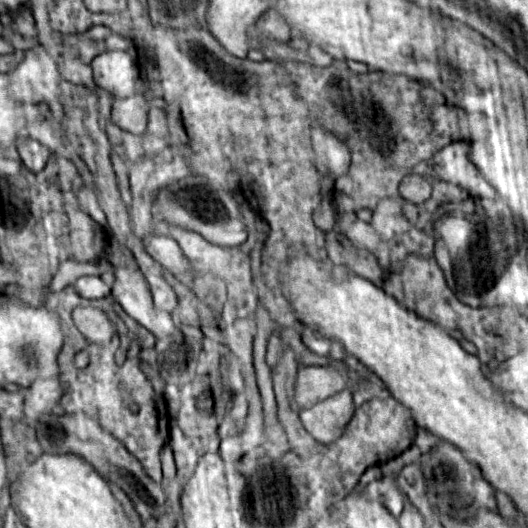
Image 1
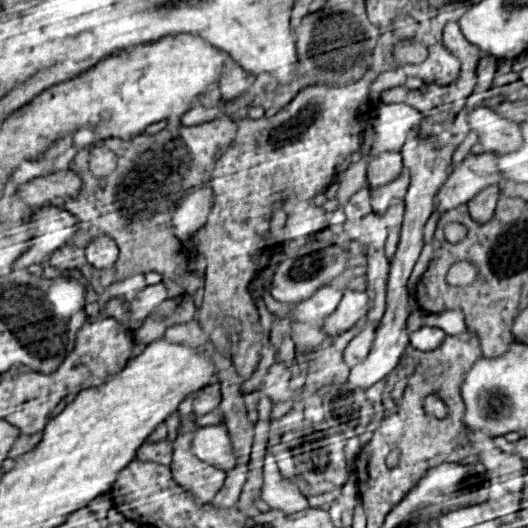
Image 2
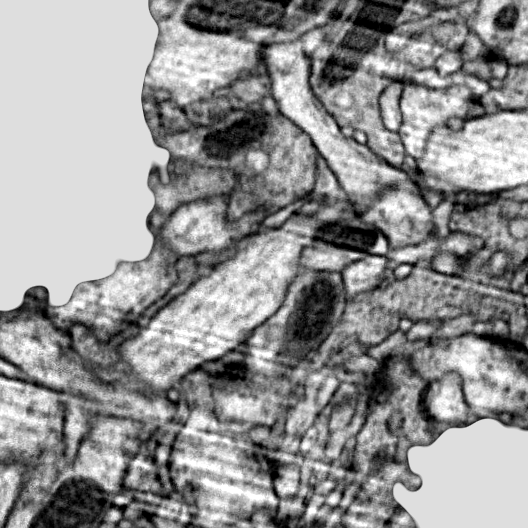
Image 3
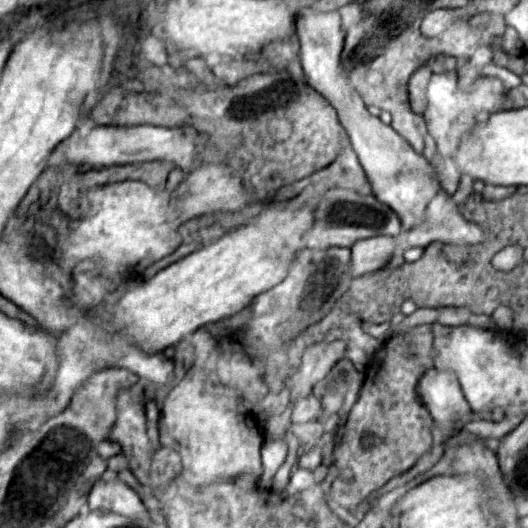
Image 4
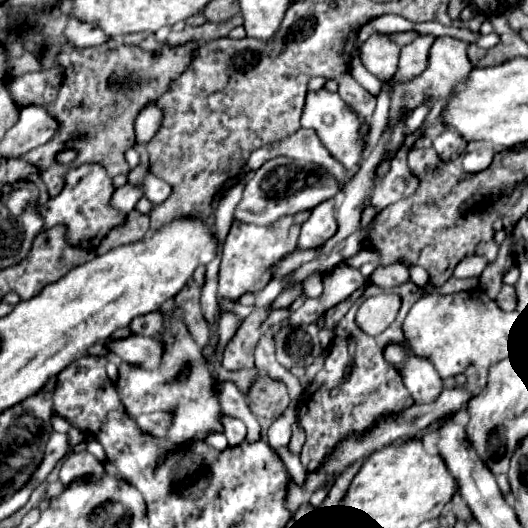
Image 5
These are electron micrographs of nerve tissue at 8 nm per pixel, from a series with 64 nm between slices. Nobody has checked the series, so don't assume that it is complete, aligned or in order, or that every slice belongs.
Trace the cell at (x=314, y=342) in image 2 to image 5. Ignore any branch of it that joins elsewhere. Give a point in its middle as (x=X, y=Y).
(x=292, y=264)

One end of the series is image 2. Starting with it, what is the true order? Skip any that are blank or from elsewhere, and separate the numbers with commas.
2, 1, 5, 4, 3

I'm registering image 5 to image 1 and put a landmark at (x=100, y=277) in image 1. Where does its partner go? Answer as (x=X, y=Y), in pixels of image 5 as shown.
(x=376, y=265)

